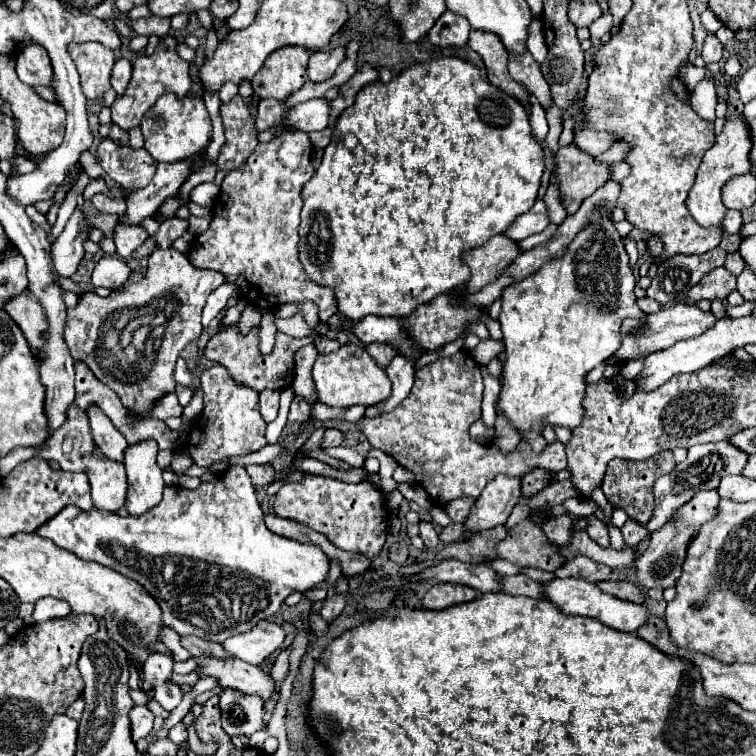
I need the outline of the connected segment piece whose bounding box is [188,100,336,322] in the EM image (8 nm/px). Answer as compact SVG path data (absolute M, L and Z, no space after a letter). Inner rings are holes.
M262 100L258 106L256 126L258 128L278 128L280 132L266 144L260 144L256 152L248 158L248 164L236 172L230 172L220 188L220 196L214 202L214 218L210 228L194 238L188 260L196 268L208 268L222 272L228 282L236 284L242 292L244 300L250 300L254 306L274 306L284 302L302 304L312 300L320 308L320 320L328 322L332 314L336 314L336 302L332 296L332 288L318 286L316 282L308 280L298 260L298 226L300 226L300 210L302 210L302 186L314 176L314 166L310 162L312 142L308 132L292 130L284 124L284 114L288 106L280 100Z

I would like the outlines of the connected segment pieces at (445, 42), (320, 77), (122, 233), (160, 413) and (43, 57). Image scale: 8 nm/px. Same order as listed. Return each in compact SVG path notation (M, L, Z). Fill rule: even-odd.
M446 10L438 18L434 28L428 32L428 40L434 46L444 46L444 48L466 46L470 32L472 32L472 28L470 28L468 20L464 20L462 16L456 16L454 12Z
M338 46L334 50L318 50L318 52L314 52L310 56L310 64L308 64L310 82L328 80L344 60L346 60L346 48L344 46Z
M116 226L116 250L118 256L130 260L132 254L148 240L148 232L142 226Z
M172 392L172 394L166 394L160 400L156 400L150 410L150 416L160 418L160 420L168 420L172 416L182 416L182 406L178 404L176 394Z
M30 44L28 48L18 52L18 78L28 86L50 86L52 88L52 62L48 52L38 44Z

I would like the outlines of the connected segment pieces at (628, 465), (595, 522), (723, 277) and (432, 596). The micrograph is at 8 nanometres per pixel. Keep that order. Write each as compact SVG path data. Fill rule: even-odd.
M670 450L660 452L654 458L648 458L642 462L616 458L608 464L608 470L606 470L606 476L602 482L602 492L614 508L624 508L630 518L638 520L640 524L648 524L652 518L652 510L654 510L654 482L662 476L664 470L670 470L674 466L676 466L676 462L674 462Z
M594 514L592 516L586 516L584 518L588 522L586 526L586 532L592 540L596 540L600 546L608 546L610 544L610 538L608 538L608 530L606 530L606 524L602 520L598 520Z
M718 266L714 270L710 270L704 280L700 280L700 284L696 284L692 288L692 292L688 292L688 304L696 304L702 298L714 300L726 300L726 296L736 288L736 276L730 274L724 266Z
M436 584L426 592L422 600L422 608L424 610L444 610L456 604L472 602L474 598L476 598L474 588L456 586L456 584Z

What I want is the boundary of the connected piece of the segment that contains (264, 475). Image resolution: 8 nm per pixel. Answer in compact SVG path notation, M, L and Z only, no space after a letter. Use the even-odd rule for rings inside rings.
M252 464L252 466L246 466L246 470L250 472L252 480L254 480L254 486L266 486L274 480L274 466L272 464ZM270 470L270 472L268 472Z

